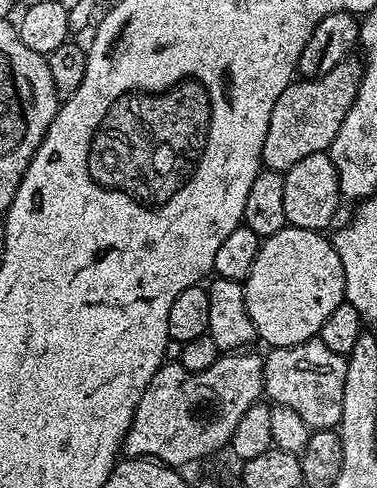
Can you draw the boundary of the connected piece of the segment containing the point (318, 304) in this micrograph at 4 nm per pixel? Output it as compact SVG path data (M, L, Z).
M288 227L260 244L253 271L249 271L243 285L243 294L249 319L253 319L256 338L260 342L263 340L267 347L293 347L318 338L321 323L325 323L325 319L329 319L329 315L333 315L335 308L345 300L345 271L341 267L341 259L334 244L323 236L322 232L314 229Z

